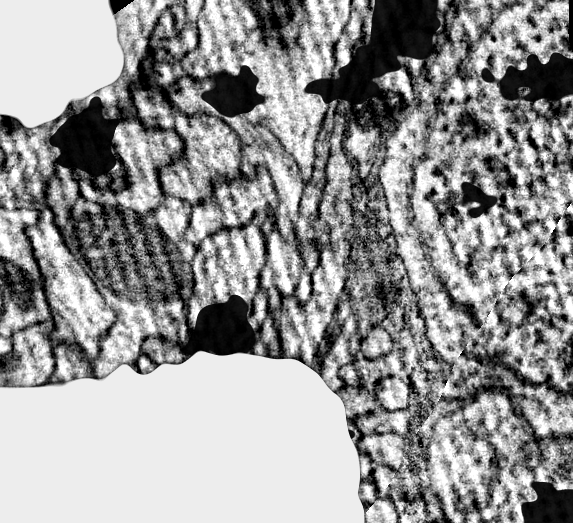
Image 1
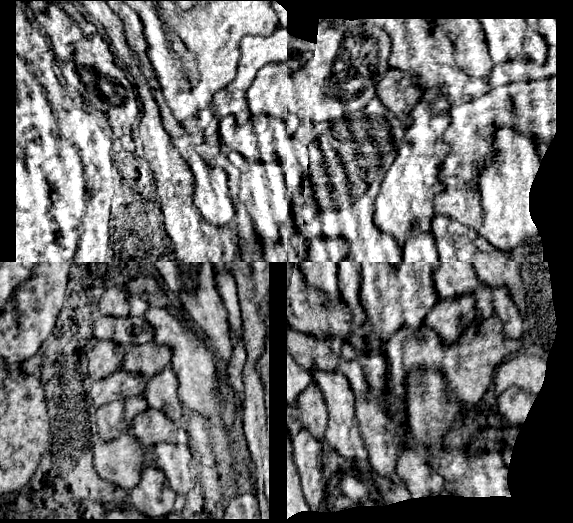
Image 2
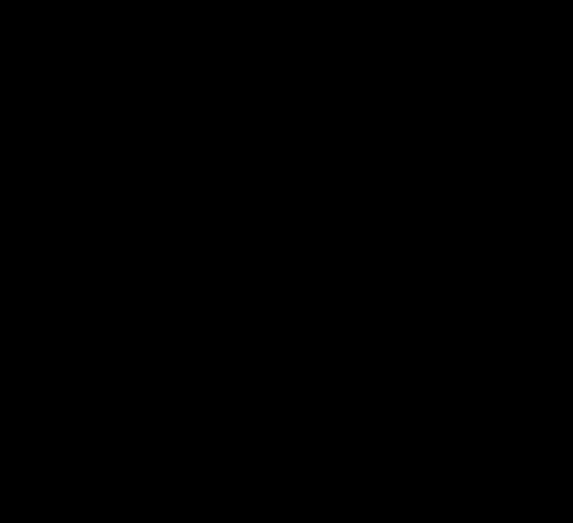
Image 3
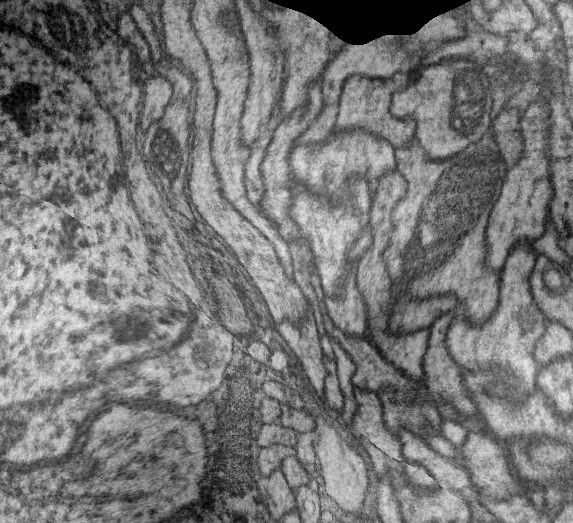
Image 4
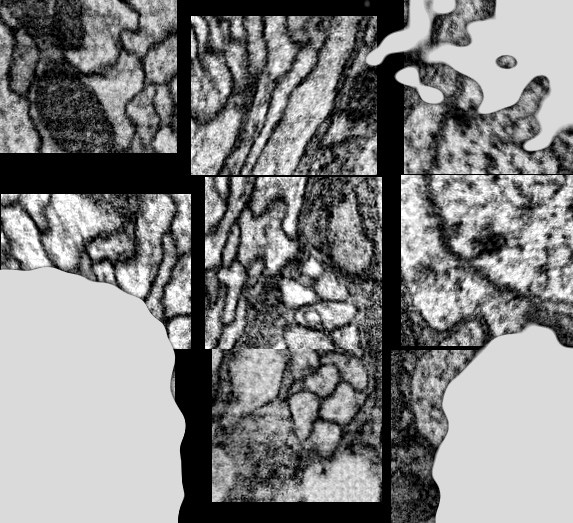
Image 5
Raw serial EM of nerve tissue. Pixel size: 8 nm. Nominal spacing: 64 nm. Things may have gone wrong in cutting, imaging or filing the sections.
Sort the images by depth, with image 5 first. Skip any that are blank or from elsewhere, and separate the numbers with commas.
5, 4, 2, 1

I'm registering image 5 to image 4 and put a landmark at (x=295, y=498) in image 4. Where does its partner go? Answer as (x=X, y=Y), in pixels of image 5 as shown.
(x=323, y=407)

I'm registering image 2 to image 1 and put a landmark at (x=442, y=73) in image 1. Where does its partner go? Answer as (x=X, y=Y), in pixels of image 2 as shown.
(x=29, y=47)

